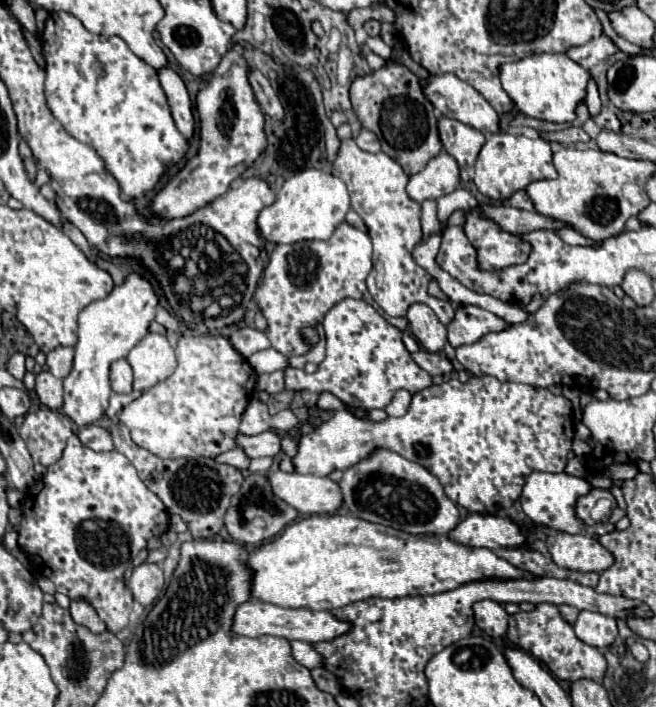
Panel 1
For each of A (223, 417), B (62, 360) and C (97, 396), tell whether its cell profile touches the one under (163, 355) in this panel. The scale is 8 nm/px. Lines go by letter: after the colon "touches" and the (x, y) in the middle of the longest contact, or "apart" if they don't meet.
A: touches (170, 374)
B: apart
C: touches (136, 344)

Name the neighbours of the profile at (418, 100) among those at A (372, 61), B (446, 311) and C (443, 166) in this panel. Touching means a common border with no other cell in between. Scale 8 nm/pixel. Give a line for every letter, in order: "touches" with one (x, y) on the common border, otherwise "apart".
A: touches (378, 68)
B: touches (396, 162)
C: touches (427, 163)

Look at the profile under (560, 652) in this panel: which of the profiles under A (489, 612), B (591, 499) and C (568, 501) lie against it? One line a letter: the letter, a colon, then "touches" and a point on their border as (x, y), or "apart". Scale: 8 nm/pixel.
A: touches (507, 626)
B: apart
C: apart

